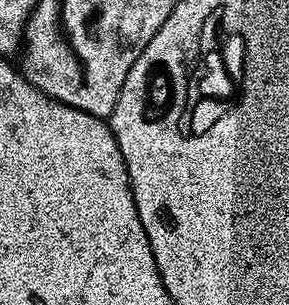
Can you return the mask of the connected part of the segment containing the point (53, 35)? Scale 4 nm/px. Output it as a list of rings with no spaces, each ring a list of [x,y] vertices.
[[[29,19],[25,42],[26,45],[31,45],[31,51],[28,52],[23,66],[21,65],[21,70],[27,81],[39,93],[64,102],[66,106],[72,106],[75,110],[92,114],[95,118],[110,119],[113,108],[117,104],[117,96],[135,63],[131,59],[131,54],[127,54],[127,58],[125,56],[117,58],[115,62],[109,64],[109,68],[103,68],[103,74],[95,74],[91,76],[91,82],[85,82],[85,78],[79,76],[79,70],[75,70],[75,62],[69,54],[67,44],[59,40],[57,24],[35,24],[33,19]]]

